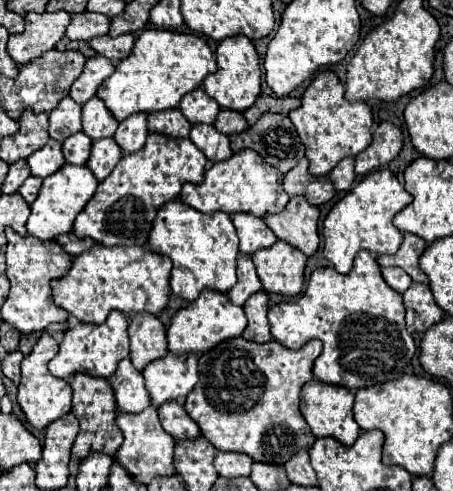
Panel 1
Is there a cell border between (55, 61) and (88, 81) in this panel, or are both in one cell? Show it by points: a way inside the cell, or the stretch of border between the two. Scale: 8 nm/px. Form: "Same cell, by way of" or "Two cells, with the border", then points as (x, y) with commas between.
Two cells, with the border (69, 95), (73, 82), (76, 82), (77, 78), (79, 78), (79, 76), (81, 76), (81, 74), (83, 73), (85, 62), (88, 59)

